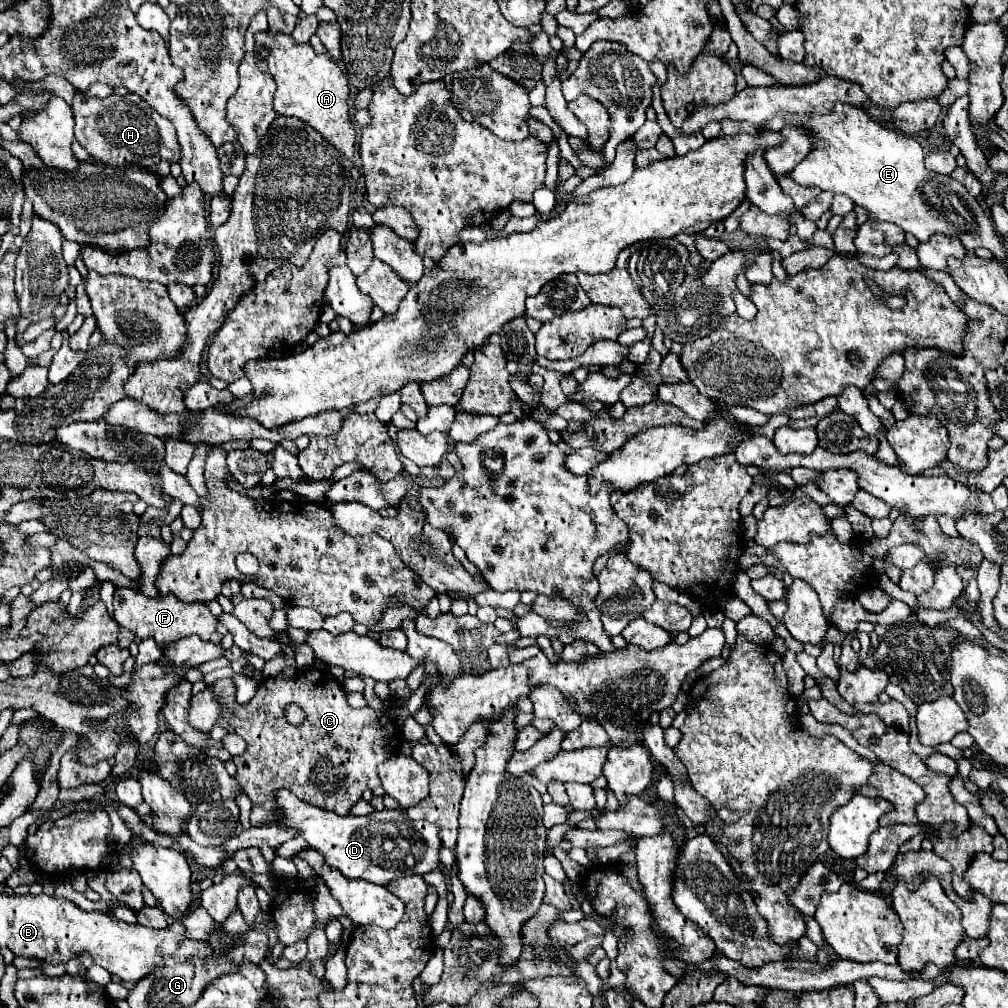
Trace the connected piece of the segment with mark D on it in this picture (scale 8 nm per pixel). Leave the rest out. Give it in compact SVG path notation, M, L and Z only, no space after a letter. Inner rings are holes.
M289 790L277 792L277 804L285 814L279 824L297 828L309 842L309 848L321 852L329 866L337 868L351 880L367 880L379 886L387 886L401 876L421 876L439 868L441 838L437 824L409 820L405 810L385 808L367 816L337 816L335 812L325 812L317 806L305 804ZM375 854L381 858L375 858Z

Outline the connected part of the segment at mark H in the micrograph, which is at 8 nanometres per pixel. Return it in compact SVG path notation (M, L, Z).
M75 92L71 108L75 114L75 140L103 164L141 164L145 168L155 168L161 160L179 160L179 146L173 124L163 120L163 116L147 106L145 100L141 100L137 94L111 94L107 98L95 98L85 96L85 92Z

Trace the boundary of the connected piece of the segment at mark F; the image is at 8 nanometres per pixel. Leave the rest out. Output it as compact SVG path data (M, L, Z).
M117 588L113 608L115 608L113 618L121 626L131 630L135 634L135 638L139 638L139 640L153 638L161 648L171 642L177 642L181 638L193 636L193 634L197 634L201 640L207 642L217 626L217 618L213 618L213 614L209 612L209 608L203 602L185 604L185 602L177 600L177 596L173 596L173 594L145 598L135 588Z

